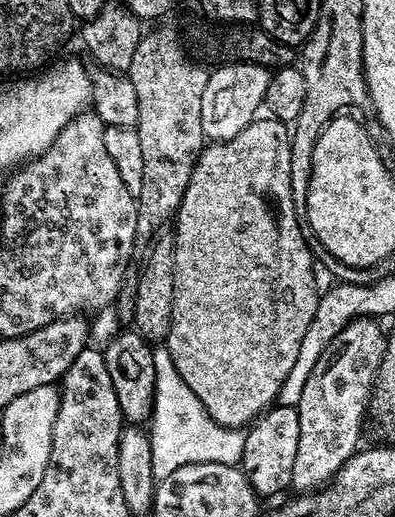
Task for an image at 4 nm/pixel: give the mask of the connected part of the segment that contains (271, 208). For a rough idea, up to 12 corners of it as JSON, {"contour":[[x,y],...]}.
{"contour":[[292,132],[210,142],[164,347],[225,428],[277,401],[320,287]]}

